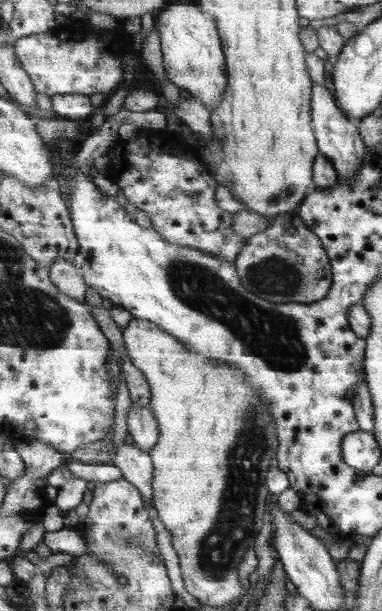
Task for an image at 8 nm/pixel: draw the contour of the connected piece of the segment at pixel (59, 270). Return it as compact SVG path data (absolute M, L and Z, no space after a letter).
M60 258L50 268L52 281L55 286L80 303L86 303L88 294L88 285L84 281L83 274L80 272L72 260Z

